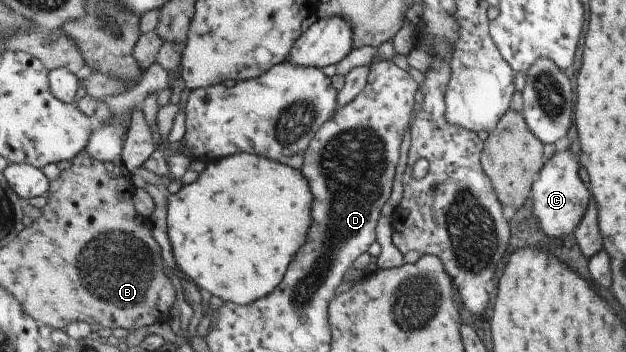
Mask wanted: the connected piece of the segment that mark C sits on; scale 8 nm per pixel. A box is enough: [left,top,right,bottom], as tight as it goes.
[529,147,589,237]

